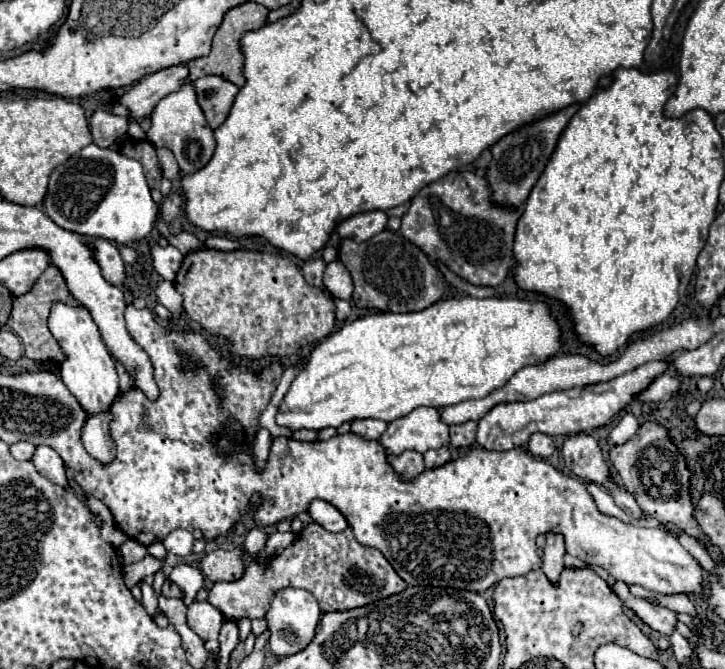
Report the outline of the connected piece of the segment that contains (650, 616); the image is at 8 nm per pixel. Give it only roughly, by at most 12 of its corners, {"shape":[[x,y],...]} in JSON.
{"shape":[[625,582],[613,592],[647,626],[671,636],[677,614],[669,608],[635,598]]}

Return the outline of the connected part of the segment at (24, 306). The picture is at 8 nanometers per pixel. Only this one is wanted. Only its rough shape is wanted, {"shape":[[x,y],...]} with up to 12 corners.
{"shape":[[49,266],[7,324],[31,360],[65,360],[47,328],[53,300],[77,304]]}

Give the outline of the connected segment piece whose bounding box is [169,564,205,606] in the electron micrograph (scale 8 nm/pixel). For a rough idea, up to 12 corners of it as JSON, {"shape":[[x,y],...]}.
{"shape":[[179,564],[171,582],[183,590],[183,602],[195,602],[205,586],[205,576],[197,566]]}

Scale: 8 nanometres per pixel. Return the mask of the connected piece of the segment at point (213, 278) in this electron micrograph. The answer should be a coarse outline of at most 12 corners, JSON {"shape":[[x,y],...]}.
{"shape":[[199,248],[183,310],[237,356],[291,356],[333,298],[279,252]]}

